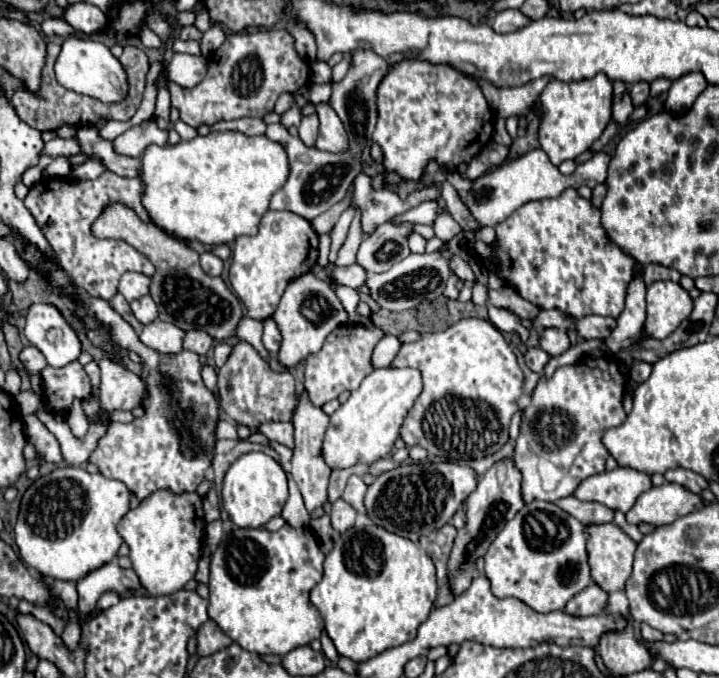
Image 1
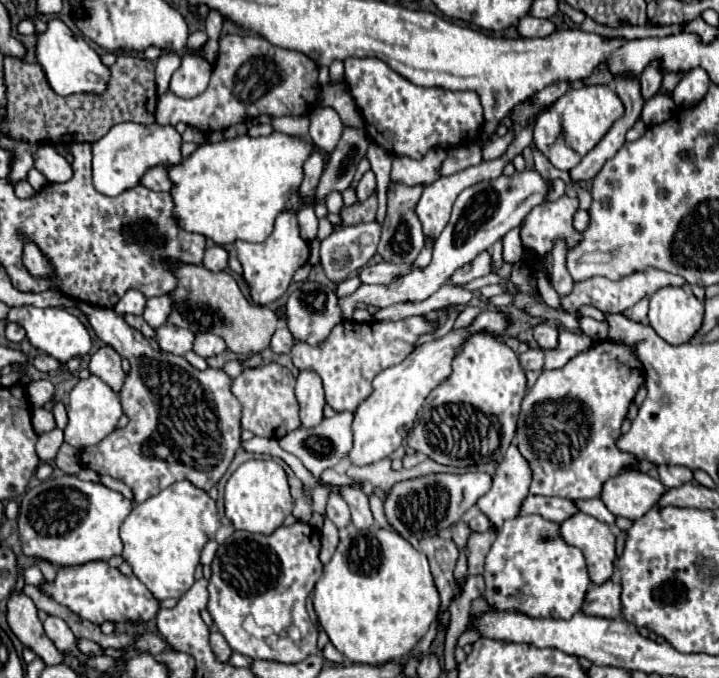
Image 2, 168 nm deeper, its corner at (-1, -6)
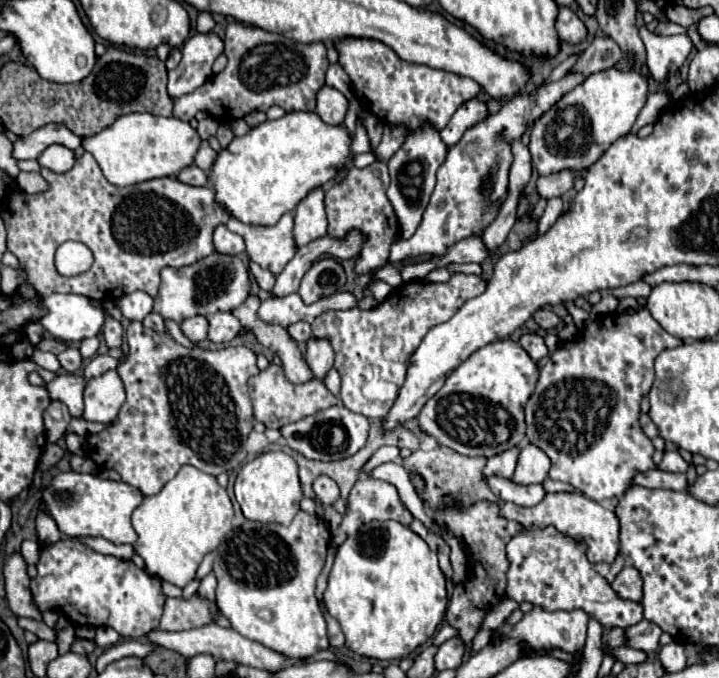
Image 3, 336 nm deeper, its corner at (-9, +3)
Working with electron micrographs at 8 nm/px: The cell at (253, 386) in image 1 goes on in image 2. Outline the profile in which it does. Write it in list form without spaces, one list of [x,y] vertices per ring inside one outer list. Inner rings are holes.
[[[275,362],[243,370],[231,382],[231,392],[243,406],[241,428],[251,430],[255,436],[267,436],[267,438],[281,438],[287,432],[297,430],[301,426],[301,420],[293,388],[295,388],[293,374],[285,366],[279,366]]]

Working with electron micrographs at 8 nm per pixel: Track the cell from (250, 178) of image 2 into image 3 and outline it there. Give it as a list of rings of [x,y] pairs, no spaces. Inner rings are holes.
[[[289,111],[275,121],[261,123],[243,137],[235,137],[231,145],[219,153],[209,181],[217,191],[217,201],[223,203],[233,217],[251,225],[275,225],[279,217],[293,211],[307,193],[325,187],[325,183],[335,179],[337,171],[347,169],[351,159],[351,135],[345,125],[327,125],[311,111]]]

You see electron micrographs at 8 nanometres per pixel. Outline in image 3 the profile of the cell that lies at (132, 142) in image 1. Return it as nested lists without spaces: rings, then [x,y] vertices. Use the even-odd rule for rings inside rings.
[[[149,113],[123,115],[101,133],[83,139],[83,149],[95,157],[107,181],[119,187],[155,177],[175,177],[179,169],[193,165],[199,145],[201,137],[187,121],[179,121],[177,117],[155,117]]]

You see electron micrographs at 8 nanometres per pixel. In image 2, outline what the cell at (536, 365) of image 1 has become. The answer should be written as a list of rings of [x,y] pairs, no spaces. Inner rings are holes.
[[[527,350],[519,354],[519,362],[525,370],[543,370],[543,350]]]

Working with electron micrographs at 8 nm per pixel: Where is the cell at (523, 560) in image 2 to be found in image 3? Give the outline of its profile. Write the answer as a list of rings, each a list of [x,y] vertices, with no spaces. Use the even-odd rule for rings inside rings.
[[[553,527],[541,531],[527,529],[525,533],[515,535],[507,545],[507,557],[511,561],[507,571],[507,597],[519,603],[527,601],[549,611],[583,609],[597,619],[603,629],[625,629],[643,619],[643,605],[621,599],[611,589],[611,583],[591,567],[585,557],[585,545],[557,533]]]

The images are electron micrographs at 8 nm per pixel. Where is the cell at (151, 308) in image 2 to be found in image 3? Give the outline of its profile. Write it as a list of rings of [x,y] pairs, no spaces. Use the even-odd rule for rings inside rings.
[[[215,251],[195,261],[195,265],[187,265],[183,269],[165,267],[161,271],[161,287],[159,295],[155,297],[153,311],[165,319],[183,323],[185,319],[195,315],[209,317],[217,311],[233,311],[249,295],[251,295],[251,275],[245,261],[239,255],[225,255]]]

